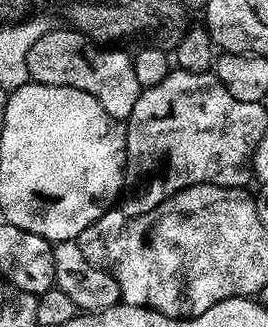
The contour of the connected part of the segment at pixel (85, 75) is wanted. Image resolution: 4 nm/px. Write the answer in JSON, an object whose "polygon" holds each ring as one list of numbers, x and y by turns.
{"polygon":[[72,28,65,30,46,29,35,44,31,44,31,52,27,52,27,72,30,79,39,84,51,84,63,88,79,88,79,92,87,92,87,96,95,96,112,118,128,120,131,108,135,108,135,100,139,100,143,87,139,84,139,76,135,76,133,58,125,55,121,48,110,48,98,44,91,38]]}

